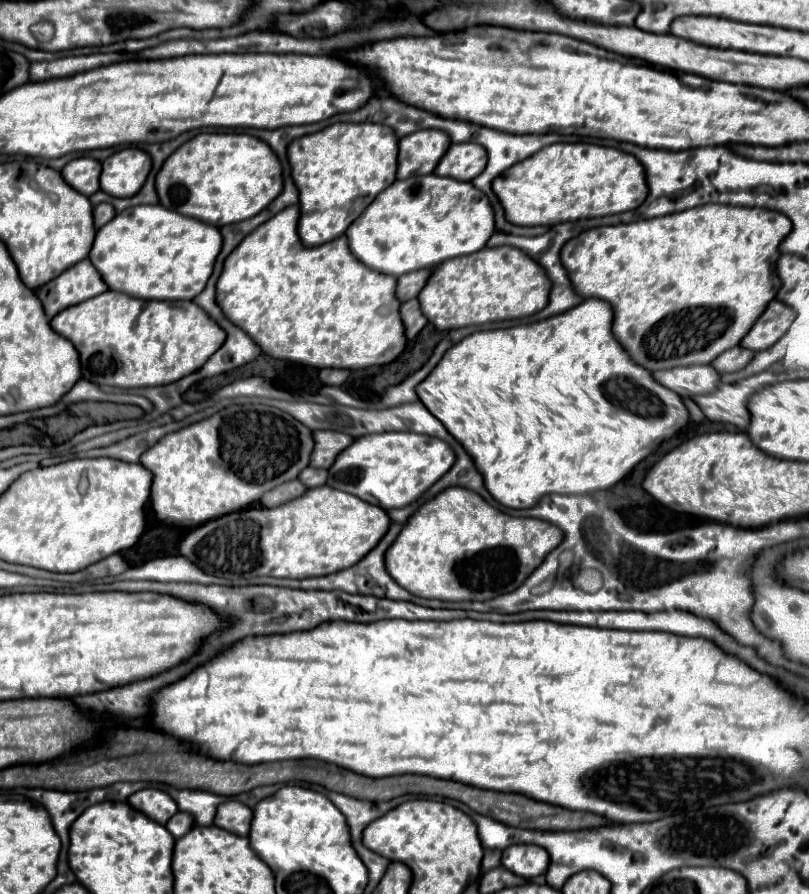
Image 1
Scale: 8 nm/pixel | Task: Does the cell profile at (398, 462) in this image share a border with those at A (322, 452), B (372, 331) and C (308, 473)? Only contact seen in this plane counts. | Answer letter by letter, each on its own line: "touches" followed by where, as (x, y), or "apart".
A: touches (339, 453)
B: apart
C: touches (327, 476)

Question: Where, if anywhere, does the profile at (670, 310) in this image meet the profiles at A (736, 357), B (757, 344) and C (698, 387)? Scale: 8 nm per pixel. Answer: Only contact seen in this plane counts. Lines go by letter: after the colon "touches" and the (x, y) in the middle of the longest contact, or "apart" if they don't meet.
A: touches (725, 351)
B: touches (755, 321)
C: touches (673, 367)

